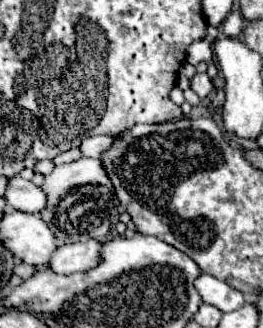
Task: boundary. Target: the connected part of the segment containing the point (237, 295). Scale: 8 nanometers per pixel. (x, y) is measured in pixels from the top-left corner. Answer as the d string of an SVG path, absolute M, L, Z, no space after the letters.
M202 273L196 279L196 289L202 295L204 303L212 303L214 307L218 307L220 311L236 311L246 303L244 293L240 293L238 289L230 287L228 283Z

